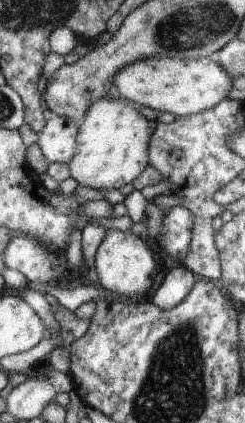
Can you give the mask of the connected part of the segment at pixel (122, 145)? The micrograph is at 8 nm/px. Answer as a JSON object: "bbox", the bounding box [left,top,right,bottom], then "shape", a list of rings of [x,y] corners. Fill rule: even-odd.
{"bbox":[67,94,150,190],"shape":[[[115,94],[113,97],[121,100],[101,97],[92,104],[87,116],[79,124],[76,151],[67,166],[70,168],[70,176],[81,186],[99,190],[118,189],[131,184],[150,164],[148,120],[135,112],[137,108],[133,103],[129,104],[129,101],[125,102],[125,99]]]}

